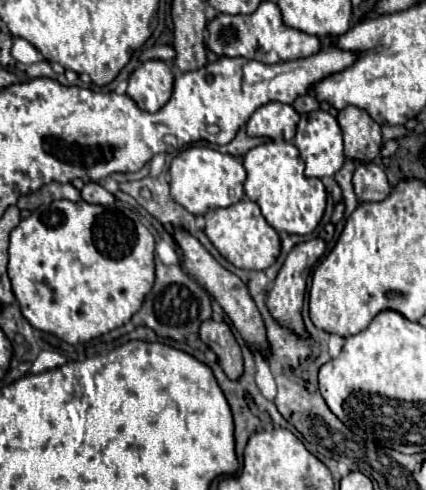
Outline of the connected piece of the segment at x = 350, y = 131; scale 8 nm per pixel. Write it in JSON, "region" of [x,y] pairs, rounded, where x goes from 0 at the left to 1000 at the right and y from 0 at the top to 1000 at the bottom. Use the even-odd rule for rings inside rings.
{"region":[[[822,214],[793,231],[793,251],[808,271],[808,316],[831,329],[878,329],[892,316],[897,271],[892,255],[850,222]]]}

